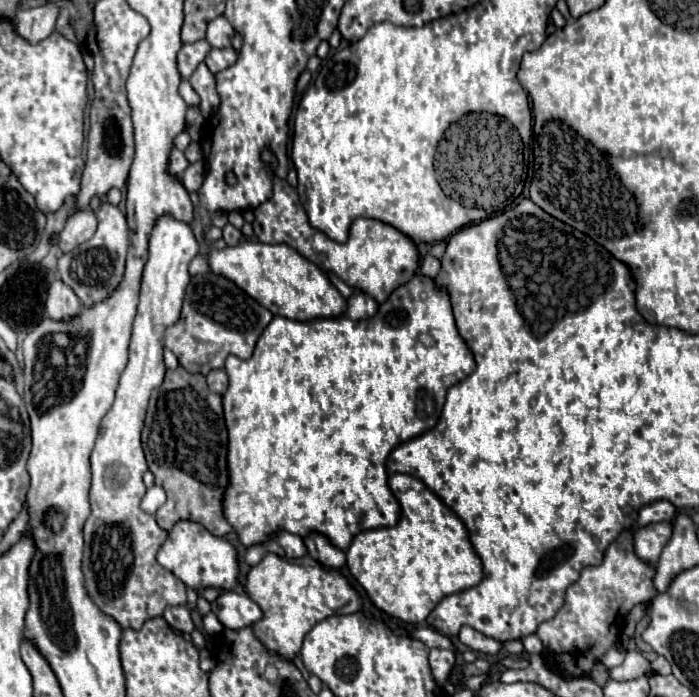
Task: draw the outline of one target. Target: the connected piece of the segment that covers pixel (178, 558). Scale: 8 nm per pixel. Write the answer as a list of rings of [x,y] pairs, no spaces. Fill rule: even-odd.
[[[180,520],[168,530],[168,538],[156,554],[158,564],[180,578],[186,586],[202,592],[204,588],[218,588],[218,590],[232,590],[238,580],[238,562],[236,550],[224,538],[210,534],[196,522]]]

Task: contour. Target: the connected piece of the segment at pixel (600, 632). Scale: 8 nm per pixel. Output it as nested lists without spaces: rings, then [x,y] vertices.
[[[632,530],[622,532],[622,540],[610,544],[606,550],[604,562],[600,566],[584,568],[578,582],[566,590],[566,602],[558,614],[540,624],[536,636],[544,644],[542,658],[554,674],[560,674],[566,680],[588,676],[594,664],[616,644],[624,626],[620,622],[630,608],[634,604],[646,604],[658,594],[654,588],[656,568],[636,556],[630,540]]]

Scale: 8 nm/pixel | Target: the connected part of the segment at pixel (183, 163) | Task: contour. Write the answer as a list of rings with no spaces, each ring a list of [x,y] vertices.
[[[174,148],[174,150],[172,150],[172,154],[170,154],[170,172],[180,176],[186,168],[188,168],[188,160],[186,160],[184,152],[182,152],[182,150],[178,150],[178,148]]]

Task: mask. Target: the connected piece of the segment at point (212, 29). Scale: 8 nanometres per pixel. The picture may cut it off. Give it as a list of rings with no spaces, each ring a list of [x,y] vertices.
[[[218,16],[208,24],[206,42],[212,48],[228,48],[232,44],[232,38],[234,38],[234,28],[224,16]]]

